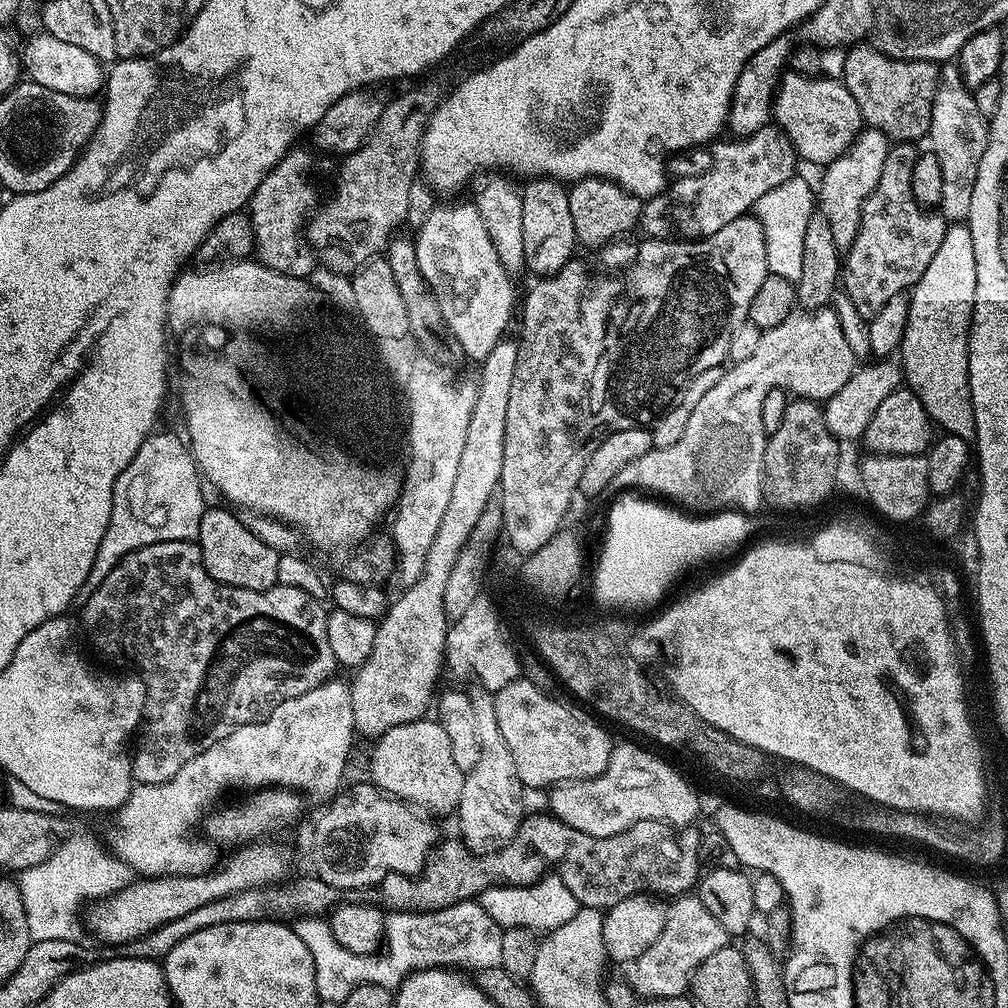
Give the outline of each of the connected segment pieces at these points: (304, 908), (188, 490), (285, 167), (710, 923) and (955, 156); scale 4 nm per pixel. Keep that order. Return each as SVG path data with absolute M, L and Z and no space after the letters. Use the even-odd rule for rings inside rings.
M309 874L301 880L294 880L266 888L242 890L238 894L218 898L218 902L206 902L206 906L198 906L198 910L193 910L191 914L182 914L182 918L174 918L174 922L166 922L158 926L153 932L147 932L145 936L141 936L139 940L127 940L125 944L119 945L119 955L160 962L170 954L170 950L174 950L178 942L182 942L182 938L190 938L190 934L198 934L198 930L206 930L206 926L218 926L239 920L250 922L251 920L288 918L284 916L292 916L291 918L324 916L341 903L341 889L322 882L315 875Z
M159 432L145 438L138 454L134 454L130 466L126 466L126 470L122 470L122 474L118 474L114 482L110 522L106 526L106 534L102 534L102 546L98 546L94 566L90 566L88 583L78 586L78 594L75 598L77 605L83 606L88 601L90 594L94 594L94 590L102 582L102 578L106 578L106 574L110 574L112 567L126 554L142 546L150 546L154 542L195 541L200 535L200 523L206 501L204 501L205 485L196 466L196 459L192 456L191 447L181 437L180 441L172 432Z
M293 146L289 148L287 154L276 163L274 170L270 174L266 174L266 178L262 178L262 182L258 186L258 190L254 190L250 201L250 217L253 226L253 238L255 240L255 255L261 264L265 264L268 268L278 270L287 276L307 277L308 271L314 263L314 252L311 247L304 246L300 248L300 240L296 235L301 235L302 229L305 227L306 221L321 203L320 187L324 184L324 179L328 175L330 177L334 172L334 164L332 168L333 157L325 154L315 147L300 148L301 146Z
M699 895L677 896L667 905L665 928L645 952L631 965L632 991L640 998L670 998L689 991L691 976L710 954L730 944L730 937L722 925L702 906Z
M948 62L939 69L934 90L934 102L930 114L927 139L932 140L932 152L940 167L939 211L945 221L967 221L970 198L974 198L974 182L978 178L978 166L988 141L989 121L978 110L972 92L964 87L964 79L955 63Z

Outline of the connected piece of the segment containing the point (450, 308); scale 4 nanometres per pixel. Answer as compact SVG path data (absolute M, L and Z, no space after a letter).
M472 202L467 204L437 203L426 222L418 229L414 236L416 253L418 254L418 270L422 270L422 278L430 286L436 296L438 306L442 310L444 326L449 337L456 339L456 344L475 362L483 362L486 354L494 350L498 341L505 339L508 322L513 321L514 309L518 304L518 292L512 285L509 269L504 268L499 261L498 251L494 248L490 234L482 215Z

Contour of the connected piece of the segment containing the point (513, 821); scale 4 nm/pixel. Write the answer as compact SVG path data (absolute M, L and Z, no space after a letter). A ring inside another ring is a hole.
M482 687L471 689L474 706L474 730L478 730L478 762L474 770L464 777L462 798L458 802L455 815L460 816L459 839L476 854L488 854L514 838L526 815L524 795L526 789L518 778L518 766L510 755L510 746L498 730L498 718L494 715L494 695Z

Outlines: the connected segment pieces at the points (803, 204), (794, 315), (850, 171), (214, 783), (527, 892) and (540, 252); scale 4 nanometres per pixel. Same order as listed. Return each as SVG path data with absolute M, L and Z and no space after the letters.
M795 174L780 186L768 190L755 202L754 215L762 222L766 234L766 262L771 275L795 281L802 278L802 242L806 242L806 226L814 214L814 188Z
M831 306L820 308L816 312L794 310L782 322L773 328L761 331L758 347L750 358L735 361L698 398L698 402L688 410L686 430L674 446L653 448L634 462L622 466L614 481L620 490L639 490L656 498L667 498L673 505L693 514L721 512L724 509L736 509L739 512L756 514L761 511L760 503L766 500L764 491L764 446L766 433L762 426L762 402L766 394L775 388L784 389L785 393L796 398L823 402L829 400L842 386L846 386L857 367L858 358L850 350L850 342L842 338L842 326L838 326L838 314Z
M864 126L857 133L855 142L823 169L820 188L818 184L818 212L826 218L826 222L830 222L830 234L834 234L834 246L839 250L849 248L858 234L862 206L866 198L870 198L874 186L878 186L878 177L882 174L889 147L886 134L877 128Z
M333 678L316 688L305 688L297 696L281 699L264 720L242 726L234 730L234 734L226 734L226 738L214 742L210 750L202 750L198 758L190 758L190 762L186 762L186 766L182 766L174 778L161 784L136 784L123 806L115 809L116 829L112 832L111 851L131 866L133 873L144 878L202 876L211 872L218 864L217 849L203 839L195 840L191 832L196 823L200 824L205 819L206 813L217 803L215 800L223 792L228 792L231 788L259 790L275 786L291 788L309 797L331 798L341 791L345 783L344 767L348 764L355 732L352 686L347 679Z
M555 874L541 876L532 884L502 884L480 893L478 903L503 929L522 927L535 934L551 934L567 929L567 924L582 912L582 906L566 890L566 882Z
M548 176L529 179L520 193L522 202L522 254L525 269L533 272L533 277L552 276L562 266L573 259L578 241L574 234L574 218L570 218L570 198L568 188L561 181Z

